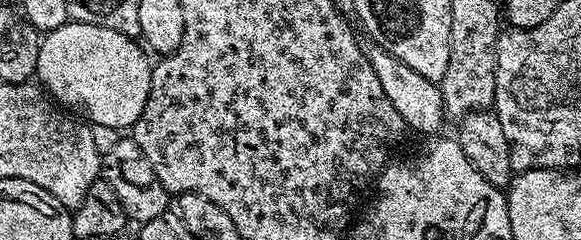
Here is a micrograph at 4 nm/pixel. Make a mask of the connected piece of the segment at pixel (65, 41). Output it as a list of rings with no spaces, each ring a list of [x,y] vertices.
[[[69,20],[61,28],[42,35],[35,73],[42,89],[60,107],[68,111],[76,110],[76,112],[71,111],[76,115],[87,114],[88,123],[105,124],[105,128],[123,132],[134,126],[145,108],[145,100],[149,100],[153,62],[147,57],[149,57],[148,51],[136,39],[121,32],[113,32],[113,28],[101,28],[93,24]]]

